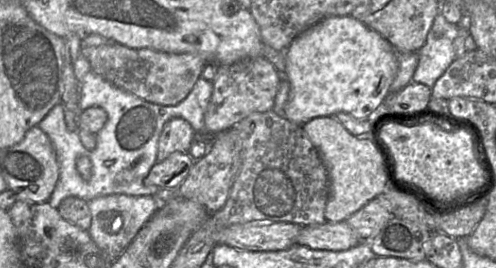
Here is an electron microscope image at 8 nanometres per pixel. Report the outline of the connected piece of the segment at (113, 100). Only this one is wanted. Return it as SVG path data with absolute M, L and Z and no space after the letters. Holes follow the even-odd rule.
M90 70L79 86L79 110L101 107L107 113L107 122L96 133L96 147L87 150L77 132L69 130L65 120L65 105L58 103L38 124L50 138L59 165L59 179L48 200L51 207L58 209L67 197L78 197L86 202L112 194L132 196L154 196L160 188L145 184L151 168L157 162L157 149L160 134L166 122L173 118L186 120L195 132L205 131L204 115L211 99L213 83L198 78L188 96L177 105L164 106L148 102L138 96L119 89L102 76ZM88 156L92 162L92 176L84 180L76 168L76 159Z

